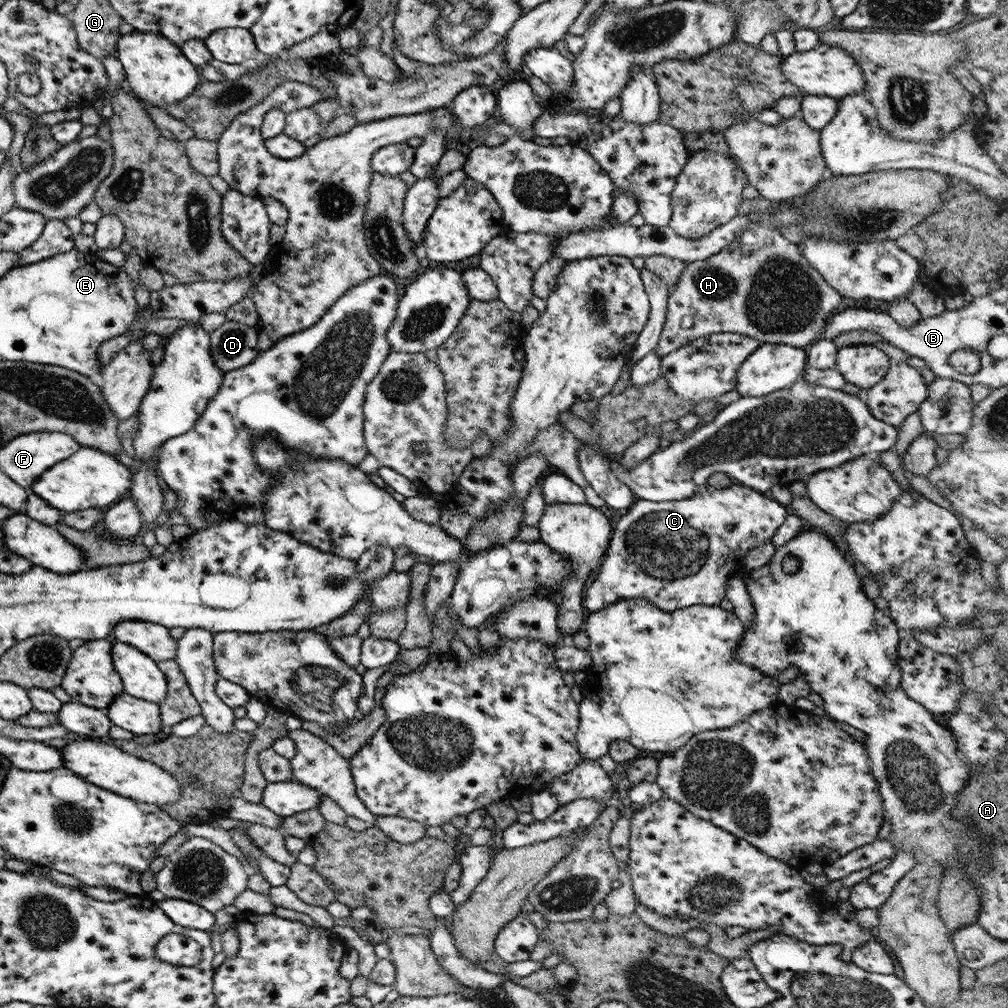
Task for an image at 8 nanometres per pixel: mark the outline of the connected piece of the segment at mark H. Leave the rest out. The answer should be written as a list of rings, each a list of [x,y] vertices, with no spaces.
[[[757,225],[757,230],[742,231],[739,236],[733,239],[733,242],[727,244],[725,250],[717,252],[706,258],[705,260],[688,262],[683,267],[678,281],[674,284],[674,287],[668,293],[666,298],[666,311],[664,314],[664,323],[657,341],[654,346],[656,355],[664,357],[666,354],[673,352],[676,348],[689,344],[692,340],[701,336],[707,336],[708,334],[715,334],[717,332],[734,332],[737,334],[744,334],[750,336],[760,343],[783,343],[795,348],[806,349],[813,341],[816,340],[817,334],[821,332],[824,326],[824,320],[827,316],[837,313],[839,310],[839,302],[841,302],[840,294],[831,286],[829,286],[820,274],[802,257],[800,248],[788,242],[778,230],[760,229]]]

